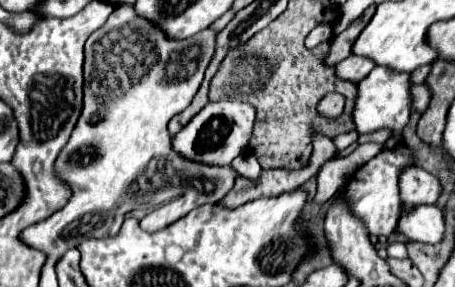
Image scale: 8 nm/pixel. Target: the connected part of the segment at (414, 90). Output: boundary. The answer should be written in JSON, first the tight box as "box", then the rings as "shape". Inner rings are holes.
{"box":[410,85,430,111],"shape":[[[416,85],[410,87],[410,97],[412,97],[412,111],[426,111],[428,103],[430,103],[430,91],[426,91],[424,85]]]}

